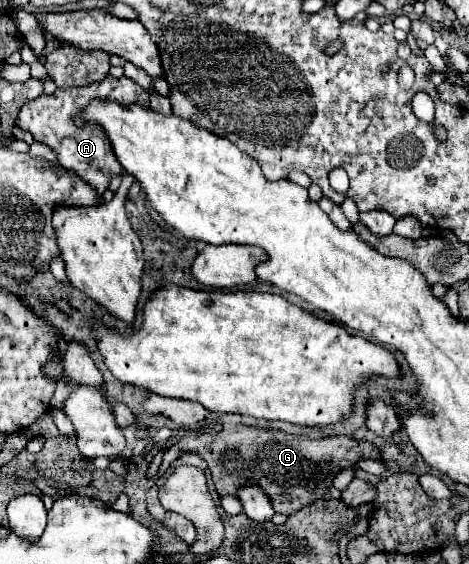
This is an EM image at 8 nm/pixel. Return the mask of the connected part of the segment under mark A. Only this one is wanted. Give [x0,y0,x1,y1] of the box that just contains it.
[16,75,150,193]

